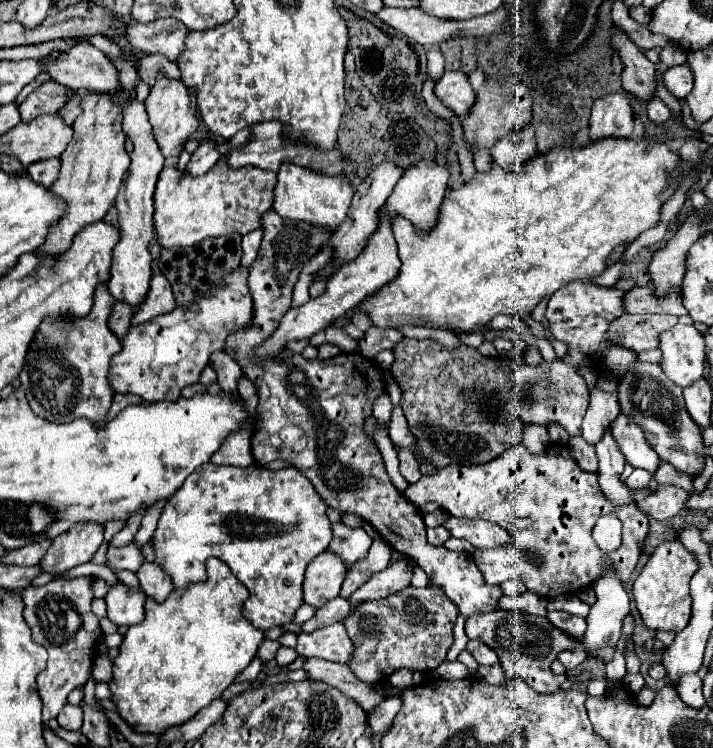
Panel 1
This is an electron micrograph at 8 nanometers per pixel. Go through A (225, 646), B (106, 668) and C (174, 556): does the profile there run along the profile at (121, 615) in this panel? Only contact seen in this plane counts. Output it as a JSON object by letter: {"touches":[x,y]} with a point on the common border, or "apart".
{"A":{"touches":[144,616]},"B":"apart","C":"apart"}

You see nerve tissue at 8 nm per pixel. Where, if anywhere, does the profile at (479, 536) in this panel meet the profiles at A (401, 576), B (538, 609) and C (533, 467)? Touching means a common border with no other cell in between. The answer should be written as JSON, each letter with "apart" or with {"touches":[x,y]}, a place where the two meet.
{"A":"apart","B":"apart","C":{"touches":[489,522]}}

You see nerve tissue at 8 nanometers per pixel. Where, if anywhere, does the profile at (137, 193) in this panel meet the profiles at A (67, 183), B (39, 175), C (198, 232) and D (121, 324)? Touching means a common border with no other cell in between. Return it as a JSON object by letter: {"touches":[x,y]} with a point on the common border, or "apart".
{"A":{"touches":[121,180]},"B":"apart","C":{"touches":[153,202]},"D":{"touches":[126,303]}}

